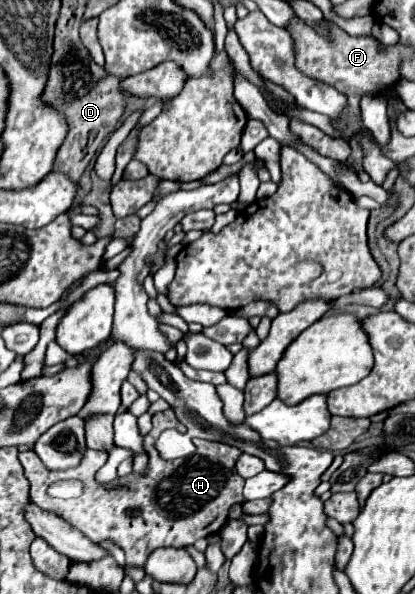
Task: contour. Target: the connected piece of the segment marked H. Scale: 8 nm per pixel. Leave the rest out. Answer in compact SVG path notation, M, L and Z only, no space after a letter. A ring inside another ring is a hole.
M165 410L165 412L157 412L153 416L153 428L151 432L145 436L145 448L149 452L149 470L145 476L139 474L129 474L125 478L117 478L105 486L101 486L95 480L95 472L107 462L107 454L105 452L97 452L97 450L87 450L81 464L77 468L65 470L65 472L49 472L39 456L31 450L27 452L19 452L19 462L25 470L25 478L31 484L31 500L47 510L53 512L57 516L61 516L67 524L71 524L73 528L81 530L89 540L93 542L101 542L101 540L113 540L115 544L119 544L125 554L127 554L127 562L133 566L143 566L145 558L149 556L149 552L153 552L155 548L161 546L189 546L195 544L199 538L205 538L209 534L215 534L221 530L221 526L227 520L227 512L233 504L245 504L243 498L243 478L237 476L235 472L235 462L241 456L241 450L223 442L215 442L215 440L201 440L195 438L197 450L193 456L189 458L177 458L177 460L163 460L159 456L159 452L155 450L155 440L159 438L159 434L167 428L179 428L181 432L187 432L187 428L177 420L173 410ZM65 478L77 478L83 482L83 494L79 498L69 498L69 500L59 500L59 498L51 498L47 496L47 486L55 480L65 480Z

